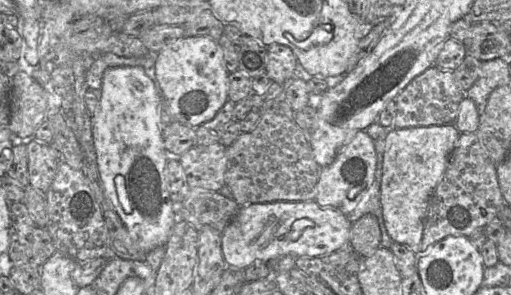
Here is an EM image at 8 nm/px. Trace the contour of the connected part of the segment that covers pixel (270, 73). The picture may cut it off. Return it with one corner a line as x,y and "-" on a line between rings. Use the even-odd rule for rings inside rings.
286,45
267,46
266,75
274,82
283,84
295,76
297,58

